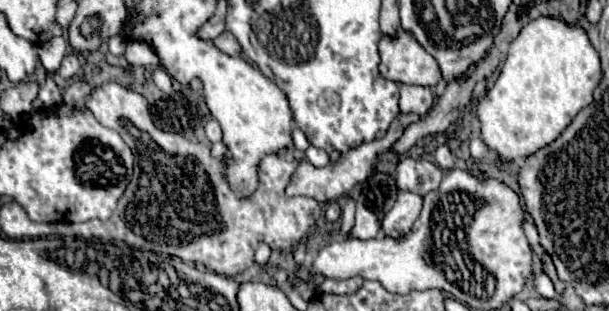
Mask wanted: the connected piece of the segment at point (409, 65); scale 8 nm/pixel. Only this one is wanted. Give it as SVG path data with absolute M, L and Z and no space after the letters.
M400 28L392 36L382 36L378 48L380 48L380 74L384 78L394 80L394 82L402 82L402 84L426 86L426 88L434 88L442 80L442 74L440 74L436 60L428 52L424 52L424 48L412 36L412 32Z

